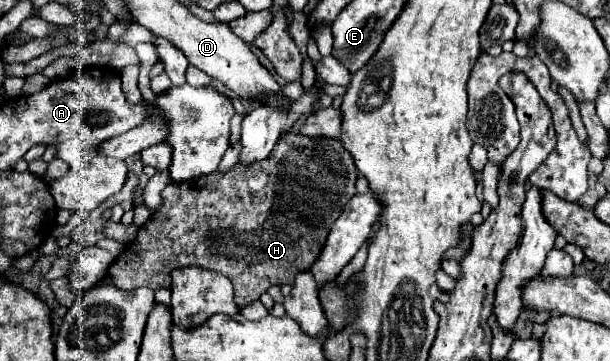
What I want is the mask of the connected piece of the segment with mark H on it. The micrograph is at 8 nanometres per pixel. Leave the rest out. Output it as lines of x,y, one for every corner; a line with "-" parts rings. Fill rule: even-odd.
289,132
265,160
253,162
251,166
233,166
233,170
223,176
213,172
199,180
187,180
183,184
171,182
163,188
163,208
137,230
135,242
127,246
127,258
115,258
99,284
111,282
127,292
143,286
151,290
171,288
171,272
175,268
203,266
227,276
235,288
235,304
245,308
259,300
271,286
293,286
295,276
319,258
333,220
339,218
343,206
355,194
355,180
357,168
353,156
339,140
309,138

